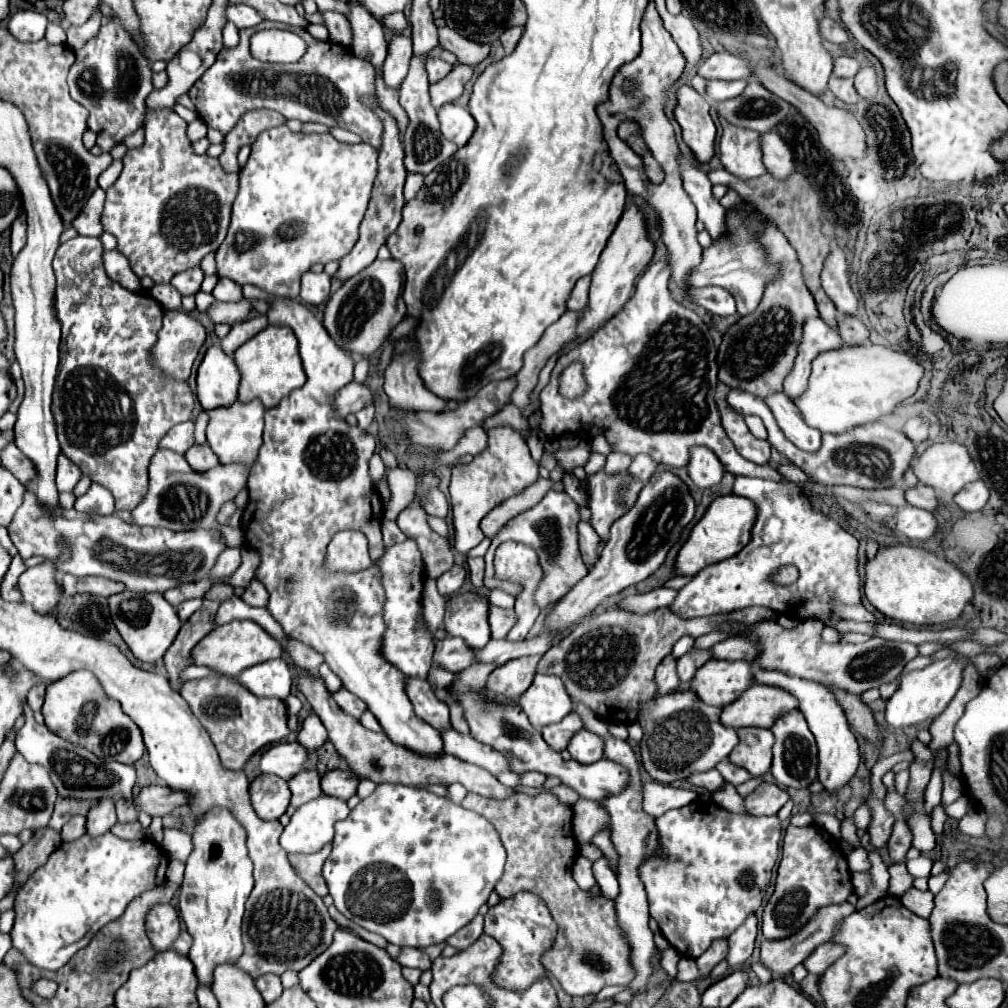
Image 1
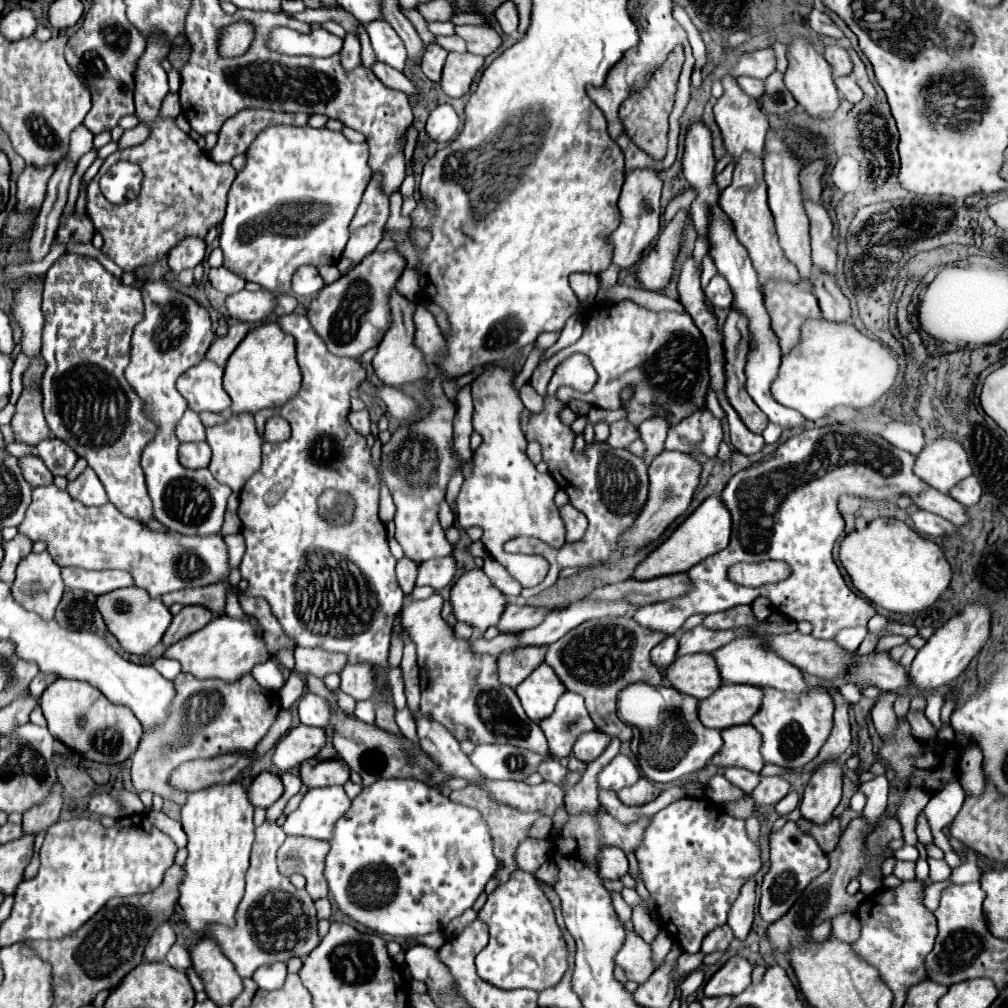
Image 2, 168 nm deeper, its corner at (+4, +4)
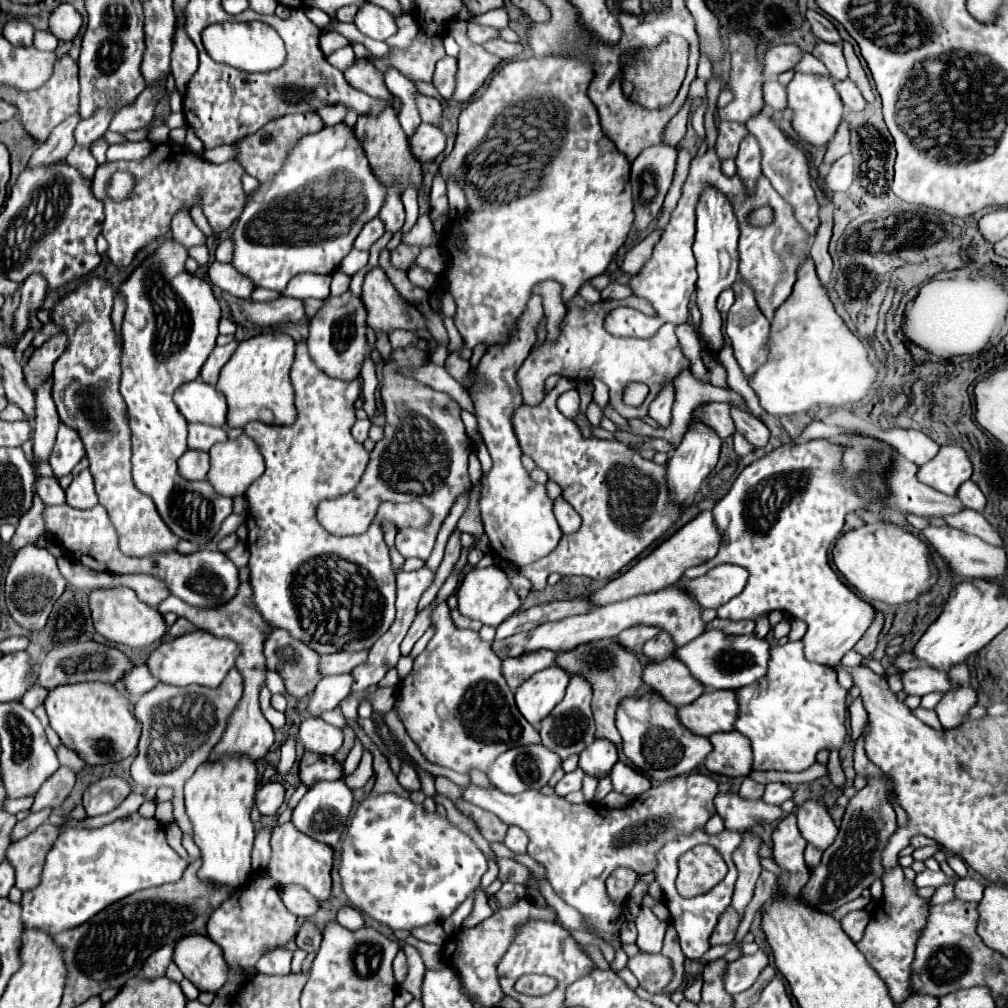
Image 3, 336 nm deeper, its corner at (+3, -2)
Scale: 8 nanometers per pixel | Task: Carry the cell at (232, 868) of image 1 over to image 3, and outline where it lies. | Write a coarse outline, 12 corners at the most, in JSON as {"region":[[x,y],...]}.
{"region":[[225,756],[185,784],[197,878],[251,874],[257,768]]}

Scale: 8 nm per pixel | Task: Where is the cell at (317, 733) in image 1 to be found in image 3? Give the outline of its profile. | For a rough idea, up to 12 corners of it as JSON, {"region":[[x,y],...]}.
{"region":[[327,676],[311,694],[307,714],[321,718],[351,692],[351,676]]}

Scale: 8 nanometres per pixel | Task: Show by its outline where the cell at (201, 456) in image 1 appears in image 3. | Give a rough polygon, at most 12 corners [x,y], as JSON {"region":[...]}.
{"region":[[187,450],[179,458],[185,480],[201,480],[209,472],[209,454]]}

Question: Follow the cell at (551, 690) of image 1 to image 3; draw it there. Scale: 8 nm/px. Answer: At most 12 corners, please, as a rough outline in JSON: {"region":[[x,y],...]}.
{"region":[[537,672],[515,690],[519,712],[539,724],[563,700],[567,672]]}

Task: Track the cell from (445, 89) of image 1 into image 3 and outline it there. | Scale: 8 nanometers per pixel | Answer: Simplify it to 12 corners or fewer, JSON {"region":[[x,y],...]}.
{"region":[[467,22],[449,28],[459,44],[453,100],[467,102],[499,64],[471,44]]}

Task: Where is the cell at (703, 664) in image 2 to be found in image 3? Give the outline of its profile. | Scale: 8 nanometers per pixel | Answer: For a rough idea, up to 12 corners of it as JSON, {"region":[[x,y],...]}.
{"region":[[677,658],[645,666],[645,682],[677,706],[705,692]]}

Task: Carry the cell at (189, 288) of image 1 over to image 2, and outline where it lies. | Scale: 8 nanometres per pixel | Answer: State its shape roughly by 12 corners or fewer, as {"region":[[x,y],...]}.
{"region":[[182,238],[168,254],[174,274],[206,258],[204,238]]}

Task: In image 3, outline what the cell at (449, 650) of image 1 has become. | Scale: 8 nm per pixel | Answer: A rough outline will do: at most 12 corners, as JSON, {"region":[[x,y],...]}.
{"region":[[677,588],[607,604],[495,640],[501,660],[565,652],[659,626],[677,646],[705,632],[701,608]]}

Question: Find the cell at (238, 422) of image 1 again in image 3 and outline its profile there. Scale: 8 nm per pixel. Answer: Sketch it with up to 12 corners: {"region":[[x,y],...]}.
{"region":[[253,438],[213,444],[207,480],[243,496],[265,472]]}

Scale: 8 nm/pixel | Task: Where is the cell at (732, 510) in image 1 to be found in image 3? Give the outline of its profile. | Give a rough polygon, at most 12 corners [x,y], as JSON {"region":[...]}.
{"region":[[703,510],[591,600],[609,602],[675,586],[721,546]]}

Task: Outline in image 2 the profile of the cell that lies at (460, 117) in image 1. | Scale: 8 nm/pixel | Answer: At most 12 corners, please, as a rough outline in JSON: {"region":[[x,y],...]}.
{"region":[[450,104],[436,106],[426,134],[438,144],[452,142],[460,118]]}

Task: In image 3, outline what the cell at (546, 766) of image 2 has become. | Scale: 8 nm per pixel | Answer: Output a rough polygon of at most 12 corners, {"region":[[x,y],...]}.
{"region":[[581,768],[565,774],[557,786],[557,796],[581,790],[585,772]]}

